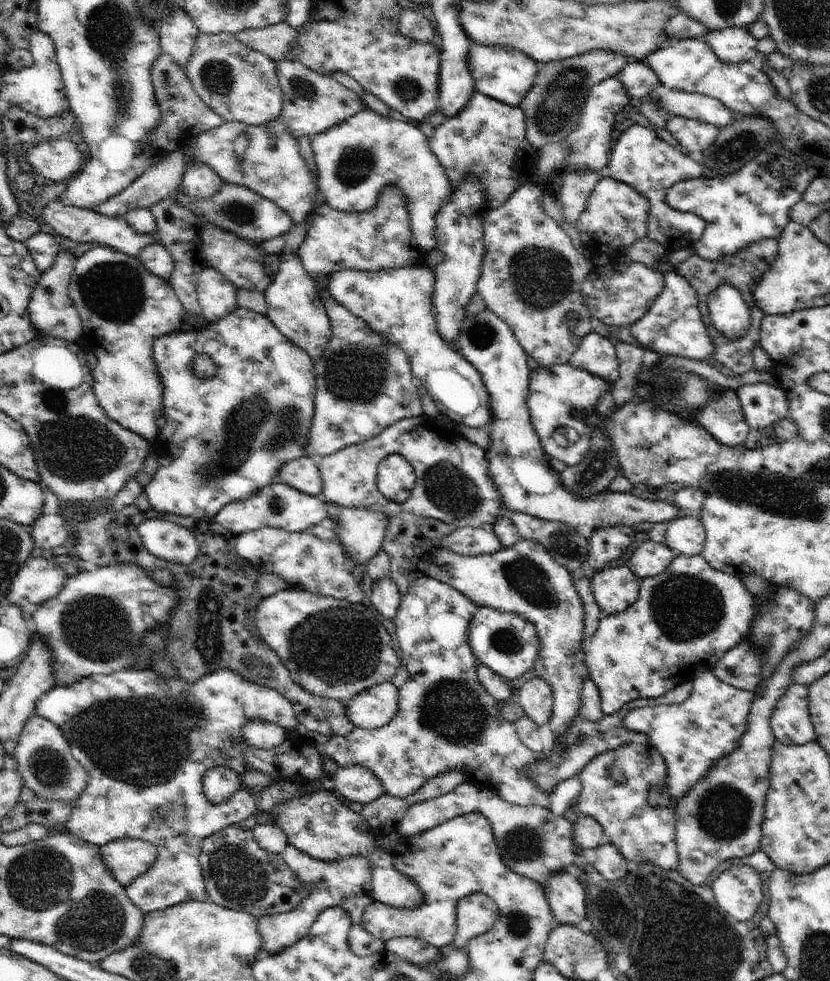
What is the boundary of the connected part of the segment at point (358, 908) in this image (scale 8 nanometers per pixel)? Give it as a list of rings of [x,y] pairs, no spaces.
[[[290,844],[283,850],[282,858],[288,864],[288,868],[294,870],[297,880],[300,880],[306,888],[310,888],[310,896],[304,898],[304,902],[298,904],[292,912],[264,915],[258,919],[258,934],[262,936],[262,948],[258,952],[260,957],[282,954],[286,948],[300,942],[308,934],[314,921],[330,907],[343,908],[349,914],[352,921],[351,947],[356,956],[366,957],[386,950],[385,942],[372,938],[362,926],[364,910],[375,901],[372,866],[370,866],[368,858],[350,856],[350,858],[342,858],[338,862],[322,862],[322,860],[316,860],[316,858],[300,852],[298,848],[294,848]]]

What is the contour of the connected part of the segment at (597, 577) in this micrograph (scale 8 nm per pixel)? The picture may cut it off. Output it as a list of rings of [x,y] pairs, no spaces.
[[[627,565],[605,568],[591,573],[592,592],[607,615],[618,614],[638,598],[640,580]]]

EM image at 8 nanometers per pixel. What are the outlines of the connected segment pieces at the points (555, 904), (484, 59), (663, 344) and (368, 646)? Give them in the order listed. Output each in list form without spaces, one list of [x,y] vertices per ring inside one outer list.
[[[567,871],[548,878],[548,884],[543,889],[555,916],[555,924],[587,927],[589,913],[584,883]]]
[[[474,41],[470,44],[468,70],[474,80],[474,90],[513,107],[520,106],[528,91],[534,86],[540,65],[516,48],[484,46]]]
[[[666,272],[664,290],[654,301],[652,308],[630,327],[630,334],[645,351],[664,356],[683,356],[694,360],[711,362],[714,342],[707,334],[698,308],[698,294],[688,281],[676,272]]]
[[[290,588],[262,599],[256,607],[254,618],[261,638],[268,643],[274,654],[278,654],[280,662],[290,672],[292,682],[310,694],[342,701],[390,681],[402,666],[393,648],[394,638],[363,603],[352,604],[344,599],[316,596]]]

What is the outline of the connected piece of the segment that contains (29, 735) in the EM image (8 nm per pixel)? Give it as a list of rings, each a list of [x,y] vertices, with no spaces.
[[[36,714],[30,716],[20,732],[14,759],[12,767],[20,774],[24,786],[32,790],[38,799],[76,803],[90,780],[90,774],[72,756],[70,744],[58,724]]]

